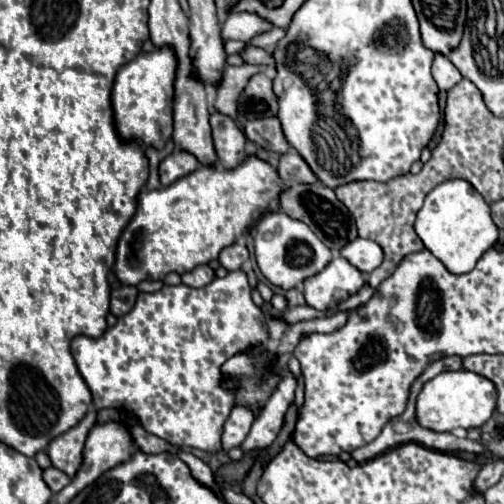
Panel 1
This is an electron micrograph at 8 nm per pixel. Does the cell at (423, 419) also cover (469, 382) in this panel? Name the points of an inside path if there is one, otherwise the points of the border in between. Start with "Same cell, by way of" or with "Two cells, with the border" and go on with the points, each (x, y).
Same cell, by way of (431, 395)

